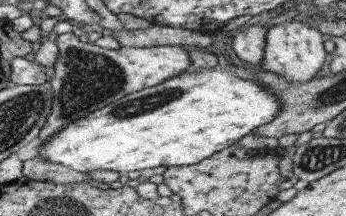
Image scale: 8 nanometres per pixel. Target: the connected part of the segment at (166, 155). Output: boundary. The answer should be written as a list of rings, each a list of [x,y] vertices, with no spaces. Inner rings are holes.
[[[188,69],[162,81],[159,85],[146,87],[124,95],[120,100],[84,115],[77,121],[59,129],[37,149],[37,158],[49,163],[61,164],[75,172],[89,174],[92,170],[110,170],[125,173],[153,169],[159,166],[172,167],[194,165],[205,157],[229,148],[253,129],[273,121],[280,112],[280,101],[271,89],[260,81],[237,79],[231,69]]]

